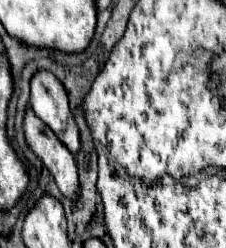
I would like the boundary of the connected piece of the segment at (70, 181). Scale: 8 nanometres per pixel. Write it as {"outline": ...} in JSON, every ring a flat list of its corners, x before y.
{"outline":[[30,108,24,118,24,134,32,152,52,172,60,192,66,198,76,200,80,196,80,180,74,156,70,150,66,150,66,146,62,146,58,136,40,118,36,118,36,114]]}

